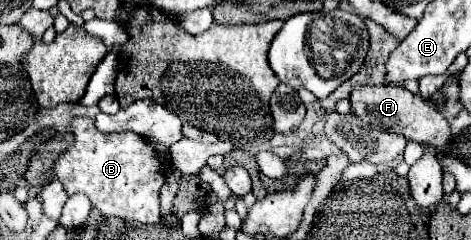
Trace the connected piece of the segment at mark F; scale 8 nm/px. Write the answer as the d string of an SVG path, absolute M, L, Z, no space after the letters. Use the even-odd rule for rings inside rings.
M383 84L383 86L355 86L351 94L351 108L353 114L365 120L369 126L403 134L407 140L413 140L423 146L431 146L437 152L447 152L449 148L449 138L451 138L451 128L449 122L443 118L443 114L437 110L435 104L427 102L425 98L411 94L403 86L393 86L393 84Z

